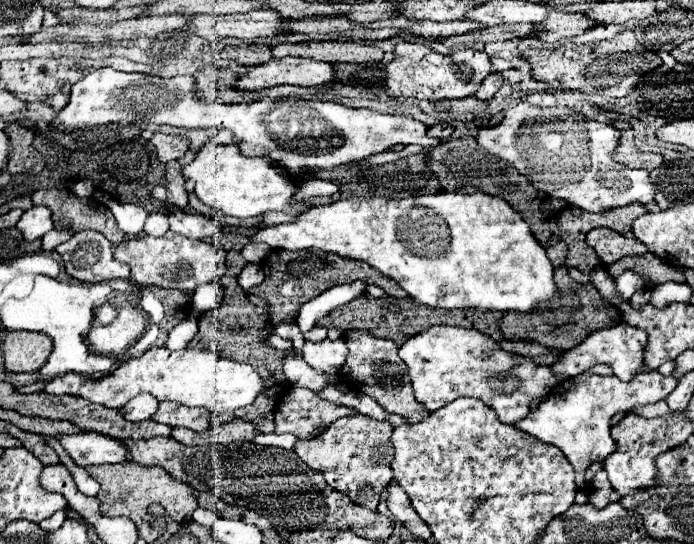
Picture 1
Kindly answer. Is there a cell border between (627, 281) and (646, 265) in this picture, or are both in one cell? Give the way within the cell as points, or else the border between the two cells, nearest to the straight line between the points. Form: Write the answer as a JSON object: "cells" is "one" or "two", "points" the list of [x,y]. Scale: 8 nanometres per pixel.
{"cells":"two","points":[[615,277],[619,276],[624,270],[631,268],[633,271],[638,272],[638,274],[645,276],[645,279],[649,279],[653,285]]}

